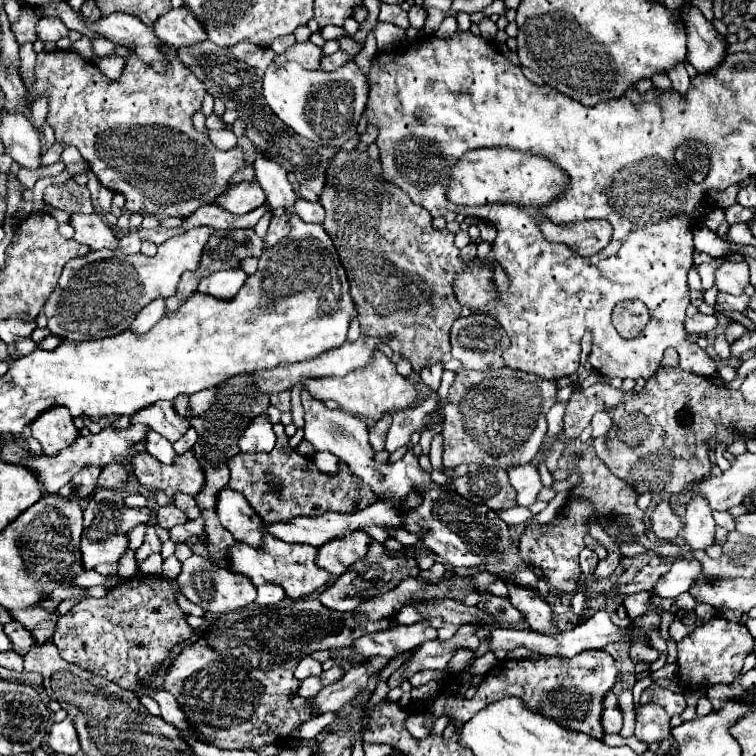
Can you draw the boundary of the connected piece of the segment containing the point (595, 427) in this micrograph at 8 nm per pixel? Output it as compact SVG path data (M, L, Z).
M596 412L594 418L592 418L592 438L598 438L598 436L604 436L608 434L612 426L612 418L608 412Z

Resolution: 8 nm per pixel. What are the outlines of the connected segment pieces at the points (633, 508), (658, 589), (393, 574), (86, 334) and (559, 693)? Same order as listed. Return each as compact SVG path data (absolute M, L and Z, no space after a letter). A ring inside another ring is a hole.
M592 446L584 448L576 470L582 474L582 480L570 492L570 498L568 498L568 504L566 504L564 512L556 520L552 520L550 524L542 526L542 528L528 526L518 540L520 542L520 550L518 550L520 556L524 560L528 560L530 564L538 566L548 576L550 586L554 590L568 592L568 594L576 592L576 582L580 578L578 554L584 548L584 536L588 534L588 522L590 520L596 520L596 516L612 516L612 518L624 516L624 518L630 518L632 528L630 530L620 528L620 538L628 540L628 542L634 542L634 536L640 536L646 530L644 520L642 520L644 512L636 506L638 494L608 470L608 466L596 456Z
M676 560L668 574L660 576L654 588L648 590L650 598L662 596L662 598L676 598L678 594L686 592L688 586L700 576L702 566L698 560Z
M372 540L366 556L360 558L358 562L354 562L332 586L328 586L320 594L320 602L332 610L352 612L356 602L364 600L364 598L374 598L376 594L384 594L384 592L392 590L402 578L406 578L406 574L408 574L406 560L400 560L398 556L390 556L388 550L384 548L384 544L380 544L378 540Z
M200 226L200 228L192 228L184 234L178 234L170 240L166 240L164 244L158 246L158 252L154 258L146 258L144 254L134 254L134 256L116 256L116 258L108 258L108 260L102 260L102 262L94 262L94 264L88 264L84 266L68 284L66 290L62 290L62 298L58 302L58 308L56 308L56 314L52 318L48 318L48 330L54 334L54 336L60 336L60 338L68 338L68 340L74 340L74 342L80 342L80 340L98 340L98 338L106 338L106 336L116 336L124 330L128 330L128 326L132 324L134 316L146 306L150 304L152 300L156 298L168 298L168 296L174 296L176 290L178 290L178 282L180 282L180 276L190 270L198 270L200 266L200 260L202 260L202 252L204 252L204 246L208 244L208 238L212 236L214 228L210 226Z
M586 650L576 658L560 660L560 658L542 658L542 660L502 660L496 668L492 668L484 682L478 686L476 696L466 700L464 696L450 696L446 702L446 714L456 720L456 728L464 724L464 720L472 718L486 704L500 700L502 696L520 696L524 698L530 710L540 714L548 714L556 718L562 726L572 730L580 730L592 734L594 738L602 738L602 698L610 692L616 682L616 664L614 658L604 650Z

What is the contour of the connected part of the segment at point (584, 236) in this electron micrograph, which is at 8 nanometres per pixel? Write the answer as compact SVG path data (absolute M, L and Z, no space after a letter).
M540 218L538 228L546 240L568 244L580 256L594 256L612 240L612 226L608 220L554 224L550 218Z

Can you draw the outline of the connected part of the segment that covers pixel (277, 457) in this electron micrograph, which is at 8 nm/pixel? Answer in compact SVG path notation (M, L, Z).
M274 424L274 432L278 440L270 454L238 454L230 462L228 486L242 492L264 522L280 522L294 516L322 516L326 512L356 512L376 502L372 490L368 490L368 486L348 470L348 466L340 464L338 474L334 476L322 474L312 458L300 456L288 446L284 424Z

